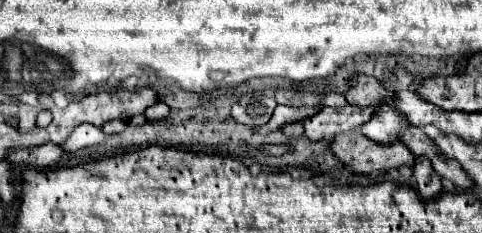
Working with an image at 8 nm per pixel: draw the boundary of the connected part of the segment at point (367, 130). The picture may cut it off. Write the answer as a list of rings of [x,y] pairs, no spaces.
[[[381,105],[379,109],[375,109],[373,117],[359,127],[359,131],[377,143],[395,143],[399,141],[397,133],[407,125],[407,119],[397,113],[397,109]]]

